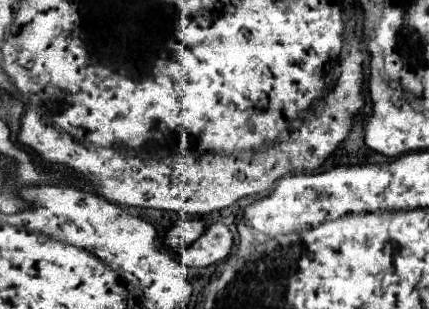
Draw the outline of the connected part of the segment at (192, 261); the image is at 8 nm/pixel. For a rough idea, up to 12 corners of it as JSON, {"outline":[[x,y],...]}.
{"outline":[[224,223],[206,227],[206,235],[180,251],[186,267],[224,261],[232,233]]}

